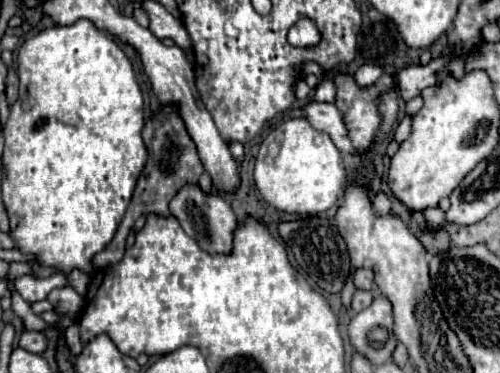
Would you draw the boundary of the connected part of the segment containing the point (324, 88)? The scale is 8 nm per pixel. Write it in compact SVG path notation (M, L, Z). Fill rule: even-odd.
M321 83L315 89L315 101L333 103L335 101L335 85L333 83Z

